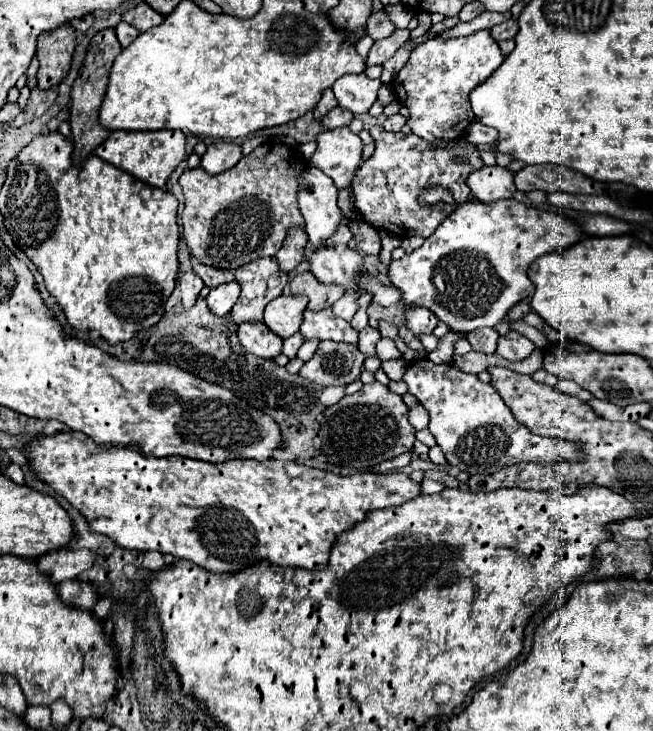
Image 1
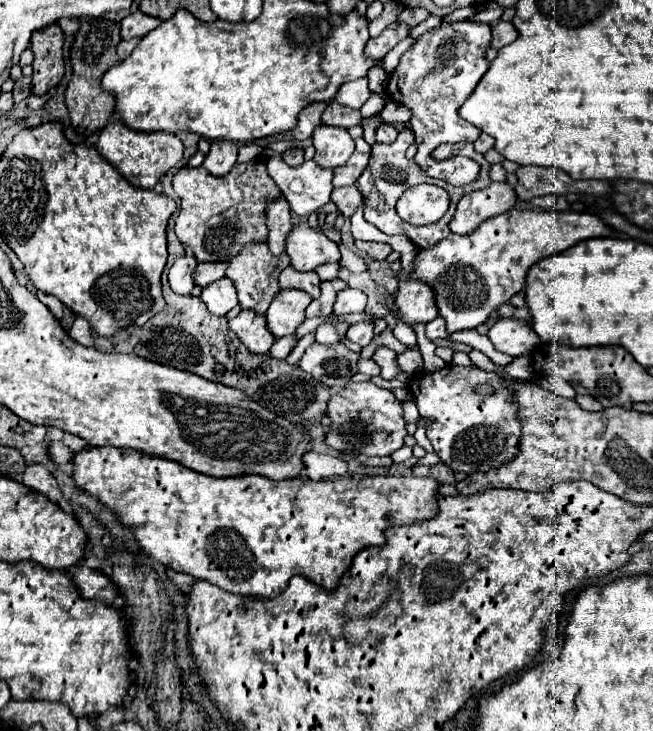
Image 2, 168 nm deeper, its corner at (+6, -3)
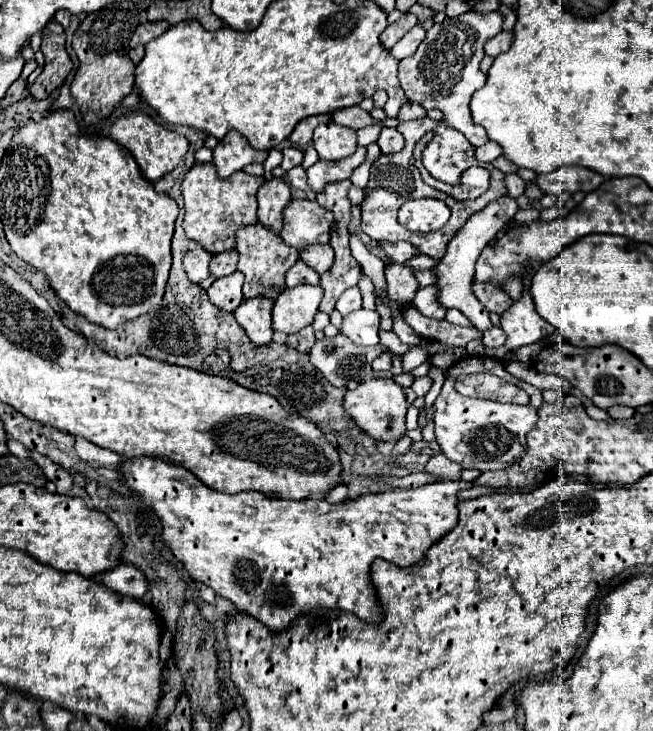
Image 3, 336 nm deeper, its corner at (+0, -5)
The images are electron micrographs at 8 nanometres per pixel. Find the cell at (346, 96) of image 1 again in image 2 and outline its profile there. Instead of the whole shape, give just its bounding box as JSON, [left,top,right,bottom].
[335,78,371,110]

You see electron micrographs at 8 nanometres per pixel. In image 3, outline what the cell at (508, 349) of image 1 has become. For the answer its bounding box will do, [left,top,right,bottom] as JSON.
[501,276,553,350]

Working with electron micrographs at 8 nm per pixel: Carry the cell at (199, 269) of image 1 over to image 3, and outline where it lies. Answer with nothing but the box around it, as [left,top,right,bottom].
[209,250,237,278]

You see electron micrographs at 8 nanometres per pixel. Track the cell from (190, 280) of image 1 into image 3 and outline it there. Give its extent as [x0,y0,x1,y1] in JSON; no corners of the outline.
[183,246,211,284]

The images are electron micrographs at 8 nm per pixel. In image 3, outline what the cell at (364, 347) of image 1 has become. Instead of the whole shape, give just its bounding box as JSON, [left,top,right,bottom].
[343,310,379,346]

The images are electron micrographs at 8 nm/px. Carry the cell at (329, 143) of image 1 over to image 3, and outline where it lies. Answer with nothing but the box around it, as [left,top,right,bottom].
[313,122,357,160]

